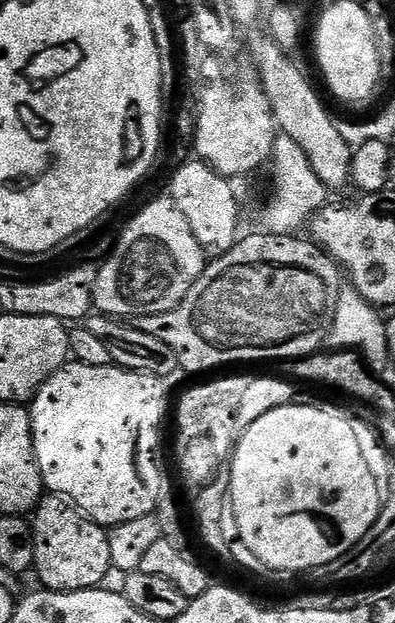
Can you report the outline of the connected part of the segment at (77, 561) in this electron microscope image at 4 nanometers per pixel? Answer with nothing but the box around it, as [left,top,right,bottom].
[32,493,113,591]

